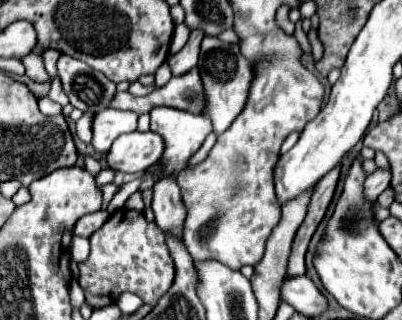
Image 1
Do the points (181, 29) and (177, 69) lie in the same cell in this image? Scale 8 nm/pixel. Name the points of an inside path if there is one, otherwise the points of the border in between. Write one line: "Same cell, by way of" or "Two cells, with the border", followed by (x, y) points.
Two cells, with the border (169, 53), (175, 54), (186, 45), (191, 29)

